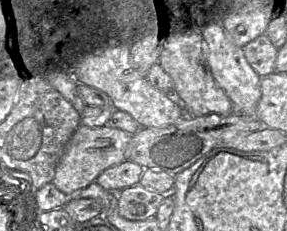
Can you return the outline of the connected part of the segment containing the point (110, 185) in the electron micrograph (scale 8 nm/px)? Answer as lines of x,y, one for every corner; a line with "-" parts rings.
130,160
104,170
96,182
109,192
119,193
122,189
139,183
144,168

